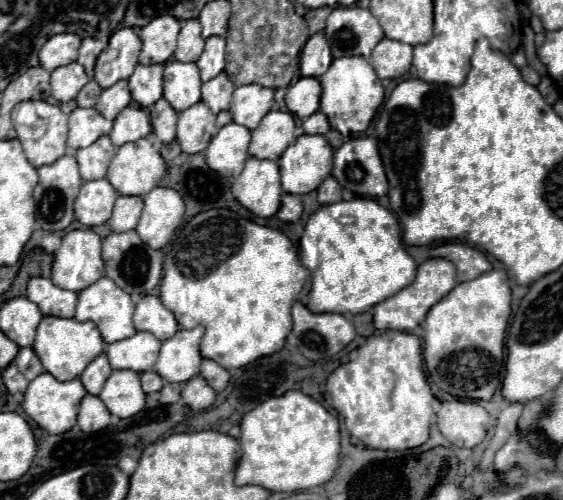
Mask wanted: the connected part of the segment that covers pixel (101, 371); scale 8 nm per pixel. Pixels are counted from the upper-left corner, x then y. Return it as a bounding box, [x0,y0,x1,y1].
[80,354,112,396]

